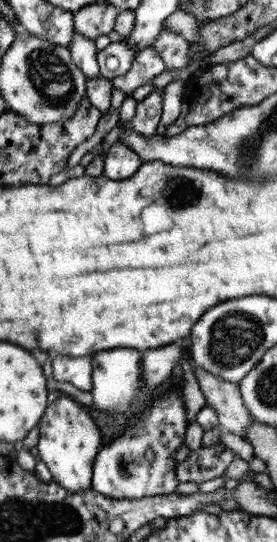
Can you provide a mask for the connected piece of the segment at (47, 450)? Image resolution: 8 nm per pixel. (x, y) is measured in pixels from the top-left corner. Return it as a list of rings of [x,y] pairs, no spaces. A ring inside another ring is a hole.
[[[65,394],[54,395],[40,419],[38,461],[48,467],[53,481],[70,492],[81,493],[92,488],[92,469],[103,444],[99,427],[76,399]]]

